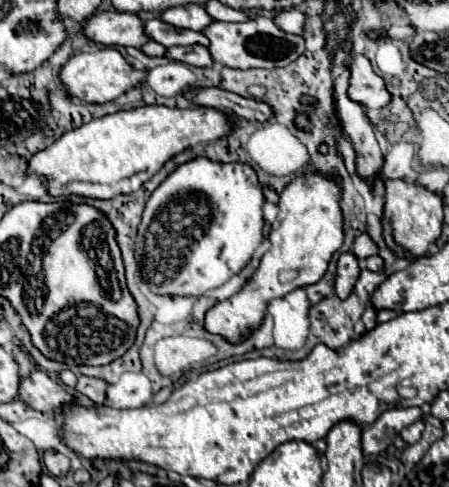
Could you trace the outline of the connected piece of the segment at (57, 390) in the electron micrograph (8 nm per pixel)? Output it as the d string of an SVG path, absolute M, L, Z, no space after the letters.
M35 370L27 378L21 378L19 400L23 400L33 410L53 412L53 410L61 408L63 404L73 402L73 396L67 394L43 370Z

